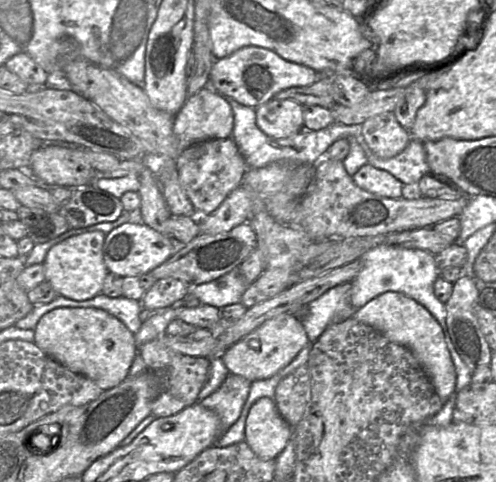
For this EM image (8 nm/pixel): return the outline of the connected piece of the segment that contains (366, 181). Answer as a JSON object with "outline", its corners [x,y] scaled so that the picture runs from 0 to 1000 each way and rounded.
{"outline":[[[744,338],[732,342],[712,365],[714,380],[732,394],[762,407],[802,413],[810,407],[813,382],[780,355]]]}

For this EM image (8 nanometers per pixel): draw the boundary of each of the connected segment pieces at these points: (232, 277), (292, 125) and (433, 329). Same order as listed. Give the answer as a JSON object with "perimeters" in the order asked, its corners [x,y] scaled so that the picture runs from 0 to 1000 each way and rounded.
{"perimeters":[[[[476,554],[429,583],[403,591],[385,589],[381,610],[397,618],[405,631],[448,639],[484,629],[500,595],[502,591],[484,564],[484,554]]],[[[546,205],[520,220],[516,257],[548,286],[579,286],[613,266],[609,218],[585,205]]],[[[782,604],[722,639],[710,660],[756,680],[786,707],[823,722],[863,774],[891,834],[903,830],[917,809],[917,759],[889,676],[855,635],[813,608]]]]}

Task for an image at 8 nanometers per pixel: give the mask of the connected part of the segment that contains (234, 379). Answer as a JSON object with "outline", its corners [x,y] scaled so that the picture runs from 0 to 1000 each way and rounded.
{"outline":[[[462,774],[435,811],[403,832],[407,842],[440,861],[448,900],[480,871],[504,815],[504,805],[502,788]]]}

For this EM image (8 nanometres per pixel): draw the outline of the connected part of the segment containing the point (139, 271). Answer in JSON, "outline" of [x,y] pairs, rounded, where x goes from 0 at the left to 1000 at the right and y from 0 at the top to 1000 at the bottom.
{"outline":[[[262,461],[228,475],[214,488],[208,508],[208,537],[220,566],[234,568],[248,577],[276,573],[300,566],[335,544],[361,517],[365,517],[369,508],[375,506],[367,506],[355,496],[306,475],[288,461]]]}

